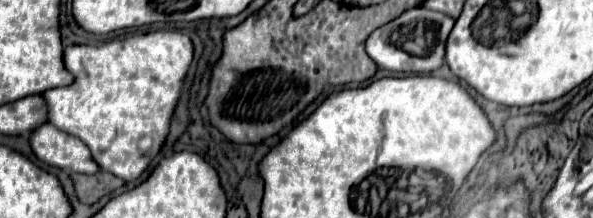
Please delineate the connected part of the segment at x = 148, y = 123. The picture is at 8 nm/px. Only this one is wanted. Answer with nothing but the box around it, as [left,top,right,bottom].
[43,29,193,182]

